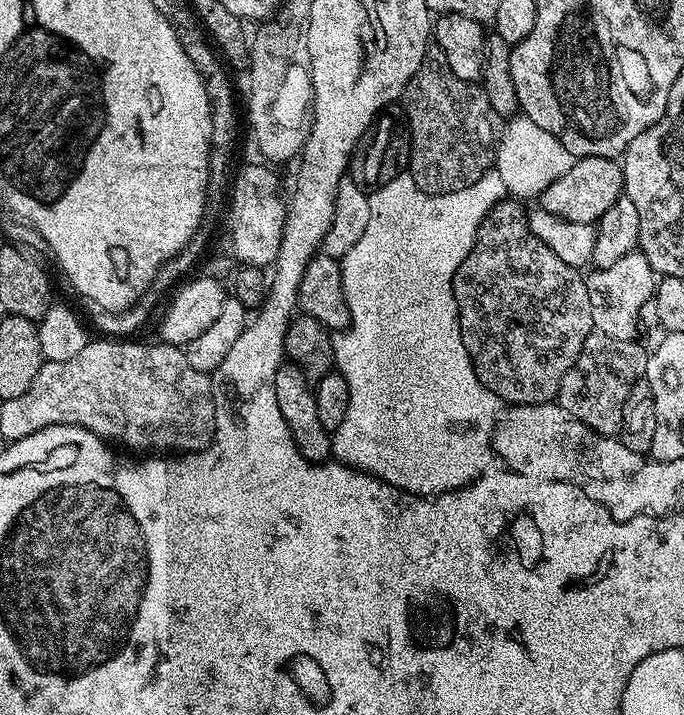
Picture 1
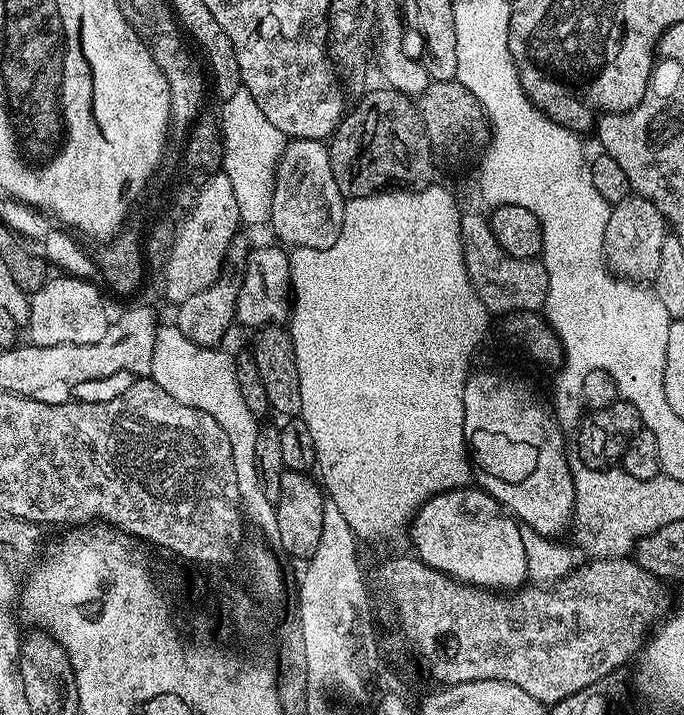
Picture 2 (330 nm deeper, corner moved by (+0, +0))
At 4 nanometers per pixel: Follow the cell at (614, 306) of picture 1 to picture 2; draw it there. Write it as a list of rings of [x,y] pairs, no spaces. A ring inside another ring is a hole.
[[[635,194],[620,201],[612,208],[610,222],[606,222],[604,235],[604,259],[615,275],[633,282],[652,282],[658,274],[658,262],[662,262],[662,242],[666,235],[664,215],[658,206]]]

